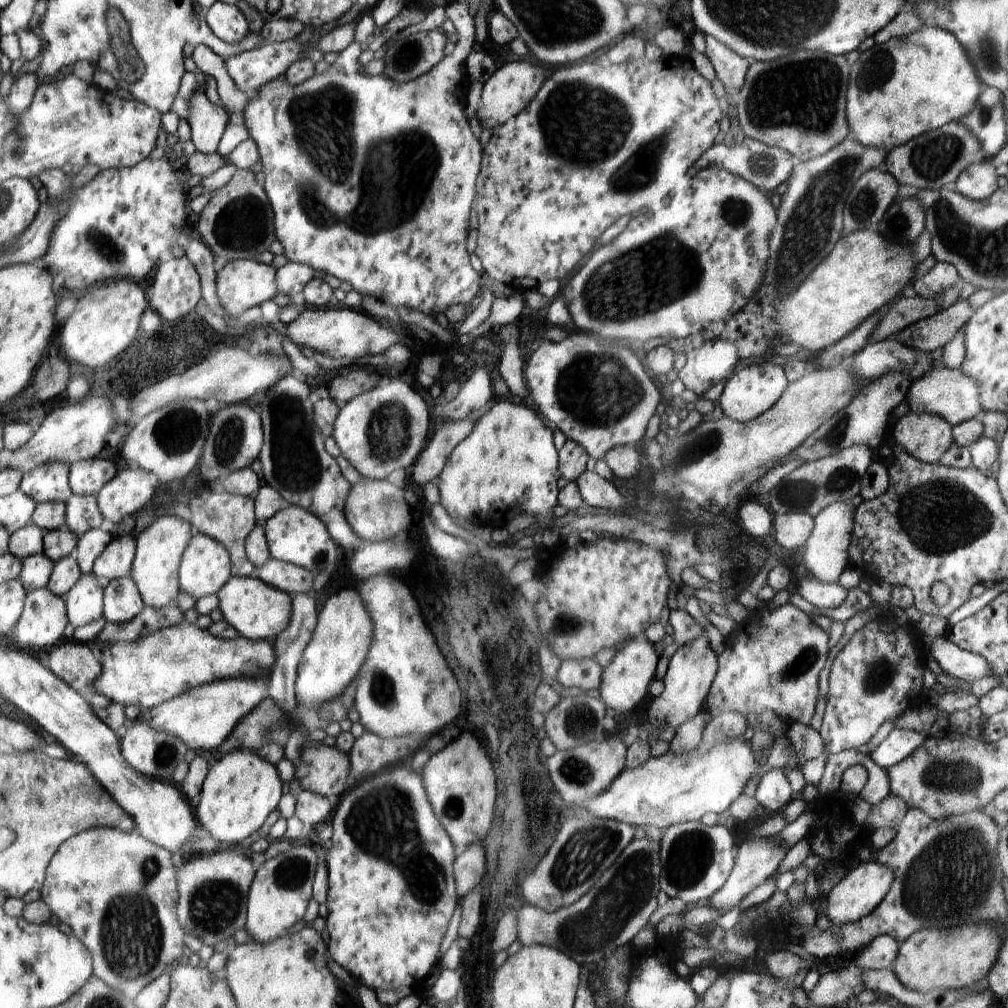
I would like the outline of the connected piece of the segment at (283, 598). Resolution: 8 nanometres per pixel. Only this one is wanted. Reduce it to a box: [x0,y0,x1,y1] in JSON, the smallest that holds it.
[220,577,292,640]

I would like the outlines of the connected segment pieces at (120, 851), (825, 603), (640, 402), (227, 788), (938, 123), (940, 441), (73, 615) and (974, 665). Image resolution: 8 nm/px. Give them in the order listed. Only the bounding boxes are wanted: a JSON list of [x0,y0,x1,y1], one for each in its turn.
[[41,827,189,1000],[798,580,847,608],[524,334,660,461],[196,750,282,845],[847,26,983,153],[891,411,954,463],[67,574,105,628],[930,636,992,683]]

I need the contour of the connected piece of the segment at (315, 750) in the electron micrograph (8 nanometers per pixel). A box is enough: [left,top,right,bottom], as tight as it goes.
[295,743,350,796]

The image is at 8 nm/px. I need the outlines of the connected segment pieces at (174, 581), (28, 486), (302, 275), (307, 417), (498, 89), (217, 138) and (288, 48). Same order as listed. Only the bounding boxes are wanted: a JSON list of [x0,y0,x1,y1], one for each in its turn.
[[133,516,193,608],[21,462,75,504],[277,261,315,301],[258,369,365,549],[478,60,544,130],[186,84,231,154],[226,39,304,97]]

